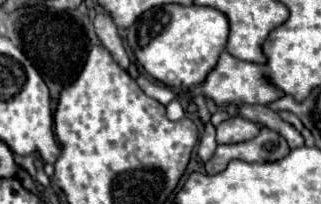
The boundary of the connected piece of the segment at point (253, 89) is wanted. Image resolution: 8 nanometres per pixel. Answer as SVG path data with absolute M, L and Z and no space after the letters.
M229 52L221 54L217 68L207 76L207 80L201 86L197 86L197 94L213 98L215 104L233 104L233 106L237 106L237 104L263 104L263 106L267 106L267 104L279 100L281 96L285 96L285 92L281 92L281 88L277 88L269 80L267 66L239 60L239 58L231 56Z

